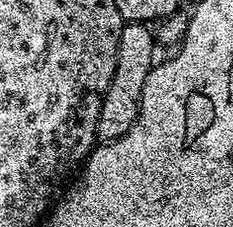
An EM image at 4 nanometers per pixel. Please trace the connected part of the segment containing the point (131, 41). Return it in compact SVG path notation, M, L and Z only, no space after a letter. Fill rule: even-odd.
M125 23L118 35L118 59L114 67L114 79L110 79L110 87L106 87L106 95L102 99L102 111L98 111L97 142L113 141L130 127L134 127L134 119L138 119L138 111L142 103L142 87L146 87L146 75L150 75L153 65L157 64L158 46L153 30L144 23Z

